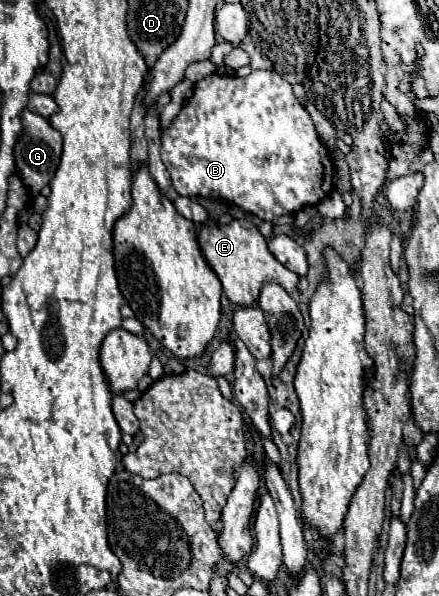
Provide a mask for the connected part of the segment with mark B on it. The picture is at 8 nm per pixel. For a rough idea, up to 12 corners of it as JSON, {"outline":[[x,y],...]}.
{"outline":[[274,71],[214,73],[162,133],[184,197],[262,221],[332,191]]}

